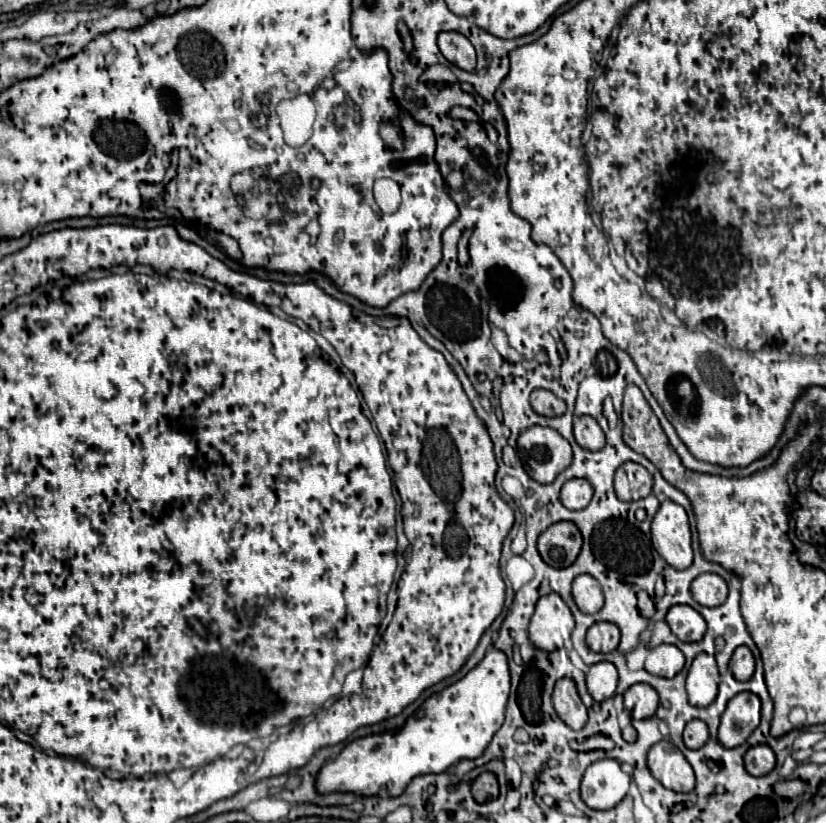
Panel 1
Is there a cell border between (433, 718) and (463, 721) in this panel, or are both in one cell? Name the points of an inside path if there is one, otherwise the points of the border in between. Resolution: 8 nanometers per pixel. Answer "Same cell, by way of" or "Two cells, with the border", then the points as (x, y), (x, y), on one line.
Same cell, by way of (448, 721)

